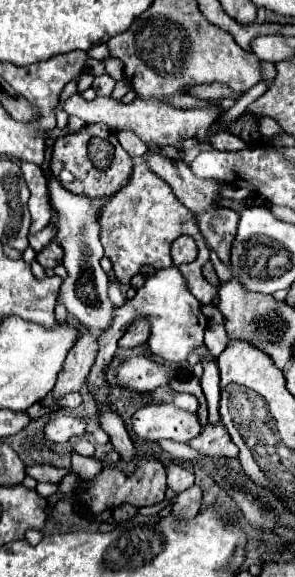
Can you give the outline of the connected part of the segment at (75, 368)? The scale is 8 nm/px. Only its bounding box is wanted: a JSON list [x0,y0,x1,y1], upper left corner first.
[51,326,97,400]

